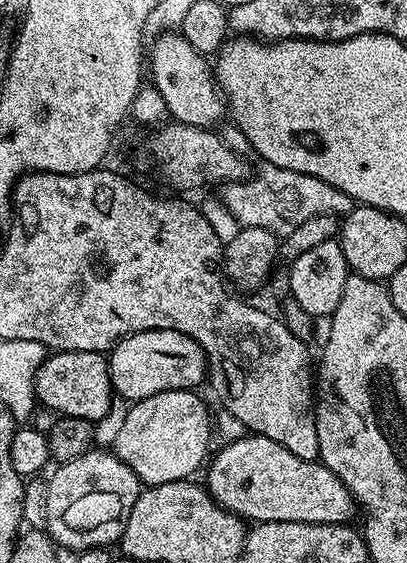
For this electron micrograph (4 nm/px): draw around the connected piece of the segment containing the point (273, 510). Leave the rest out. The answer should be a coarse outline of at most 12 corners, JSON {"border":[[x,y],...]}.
{"border":[[262,435],[212,456],[207,490],[250,524],[348,524],[356,499]]}

